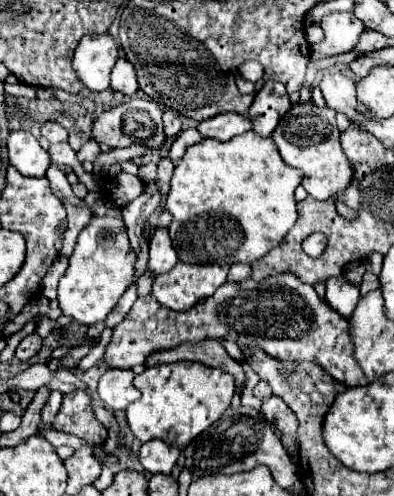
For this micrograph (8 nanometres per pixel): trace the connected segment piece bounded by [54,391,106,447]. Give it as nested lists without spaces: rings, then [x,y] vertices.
[[[74,391],[74,393],[68,393],[64,395],[62,399],[62,407],[54,419],[54,429],[56,431],[64,431],[64,433],[72,433],[72,435],[78,435],[82,439],[88,441],[88,445],[92,443],[94,445],[102,445],[104,439],[106,439],[106,427],[102,423],[96,421],[92,409],[90,409],[90,395],[86,391]]]

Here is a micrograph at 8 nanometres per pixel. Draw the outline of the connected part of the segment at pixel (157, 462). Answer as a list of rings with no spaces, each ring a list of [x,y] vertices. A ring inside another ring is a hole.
[[[152,439],[152,441],[144,443],[138,451],[138,459],[140,459],[142,467],[152,475],[170,473],[178,455],[180,455],[180,449],[176,449],[168,443],[160,443],[160,439]]]

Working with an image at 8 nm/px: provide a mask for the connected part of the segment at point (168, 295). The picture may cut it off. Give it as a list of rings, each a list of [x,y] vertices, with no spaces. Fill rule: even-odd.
[[[178,261],[172,271],[154,279],[152,295],[158,303],[174,311],[186,311],[226,283],[226,275],[228,267],[200,267]]]

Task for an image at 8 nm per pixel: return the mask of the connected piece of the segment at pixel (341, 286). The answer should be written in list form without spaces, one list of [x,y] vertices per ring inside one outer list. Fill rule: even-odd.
[[[338,275],[338,277],[332,277],[326,281],[326,301],[342,317],[350,319],[358,299],[360,299],[360,289],[356,285],[352,285],[344,275]]]

